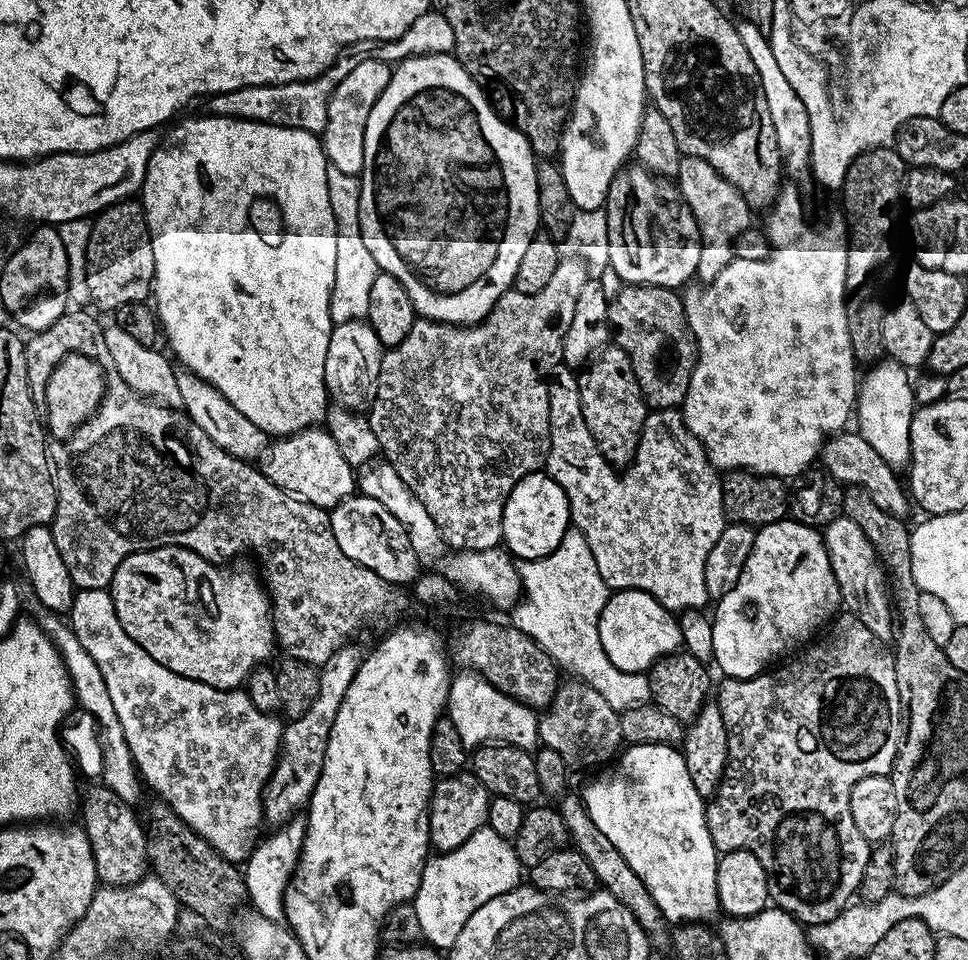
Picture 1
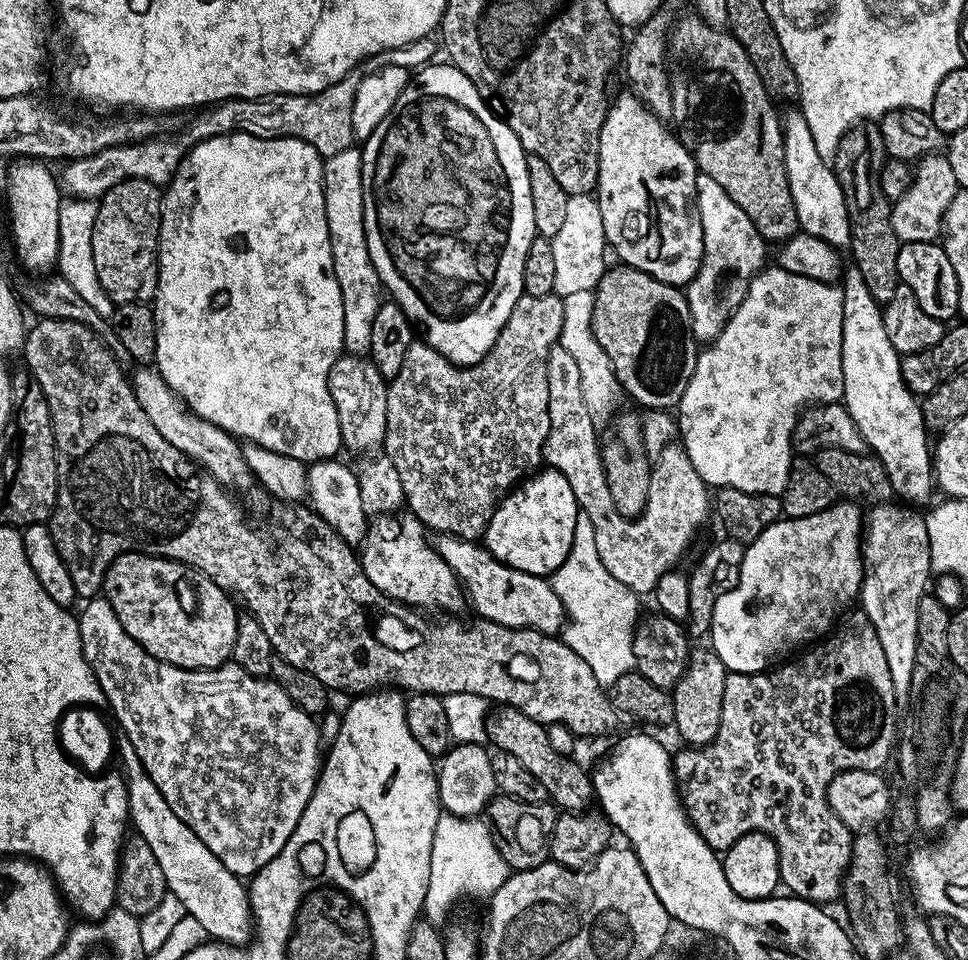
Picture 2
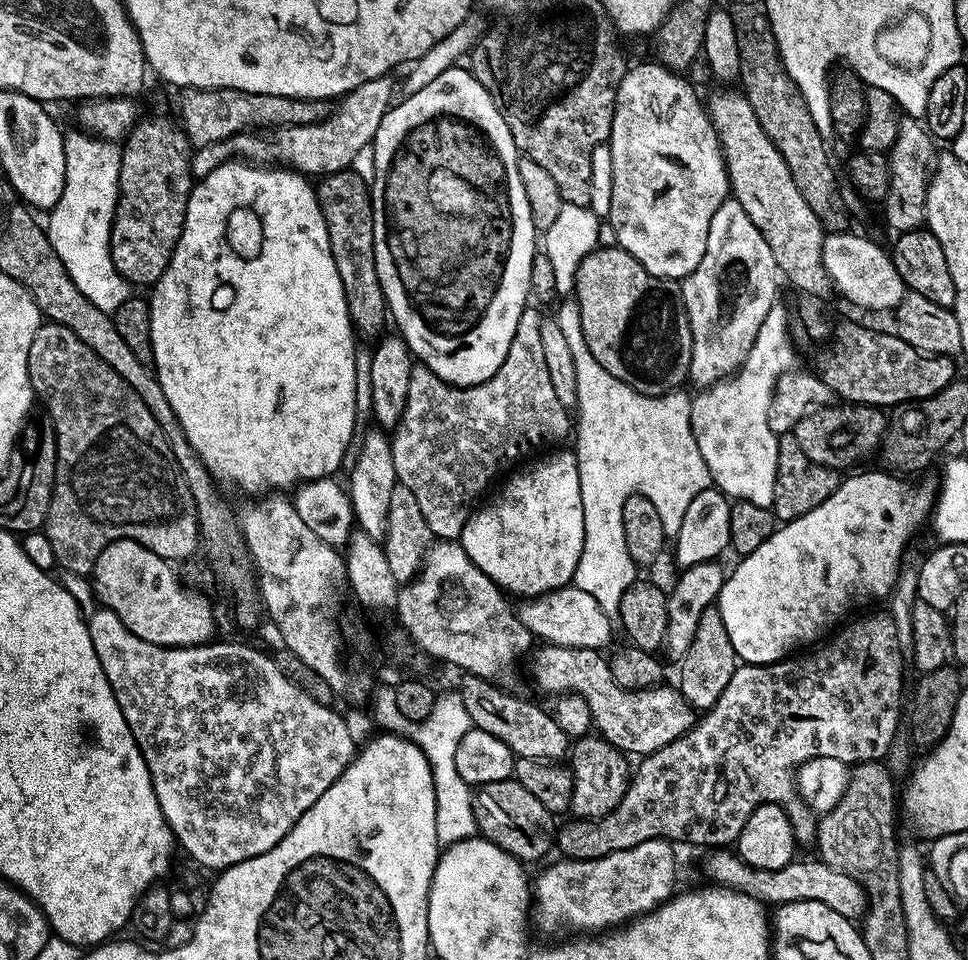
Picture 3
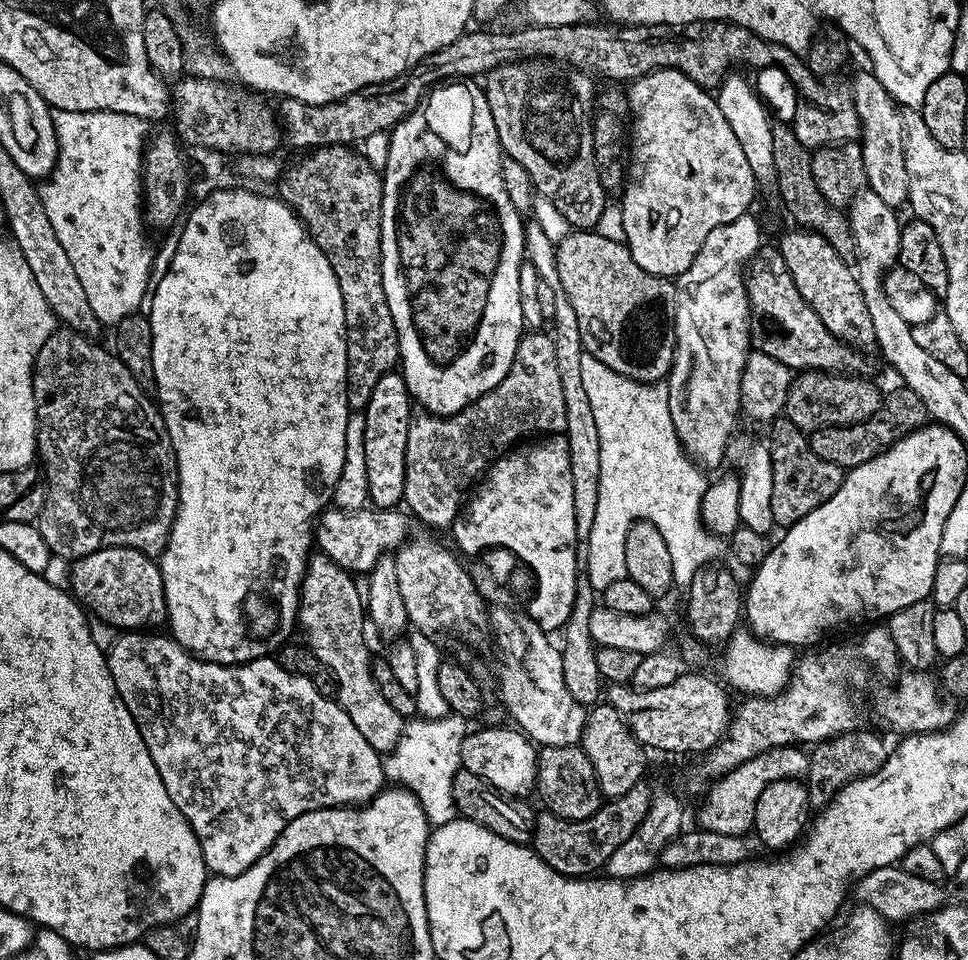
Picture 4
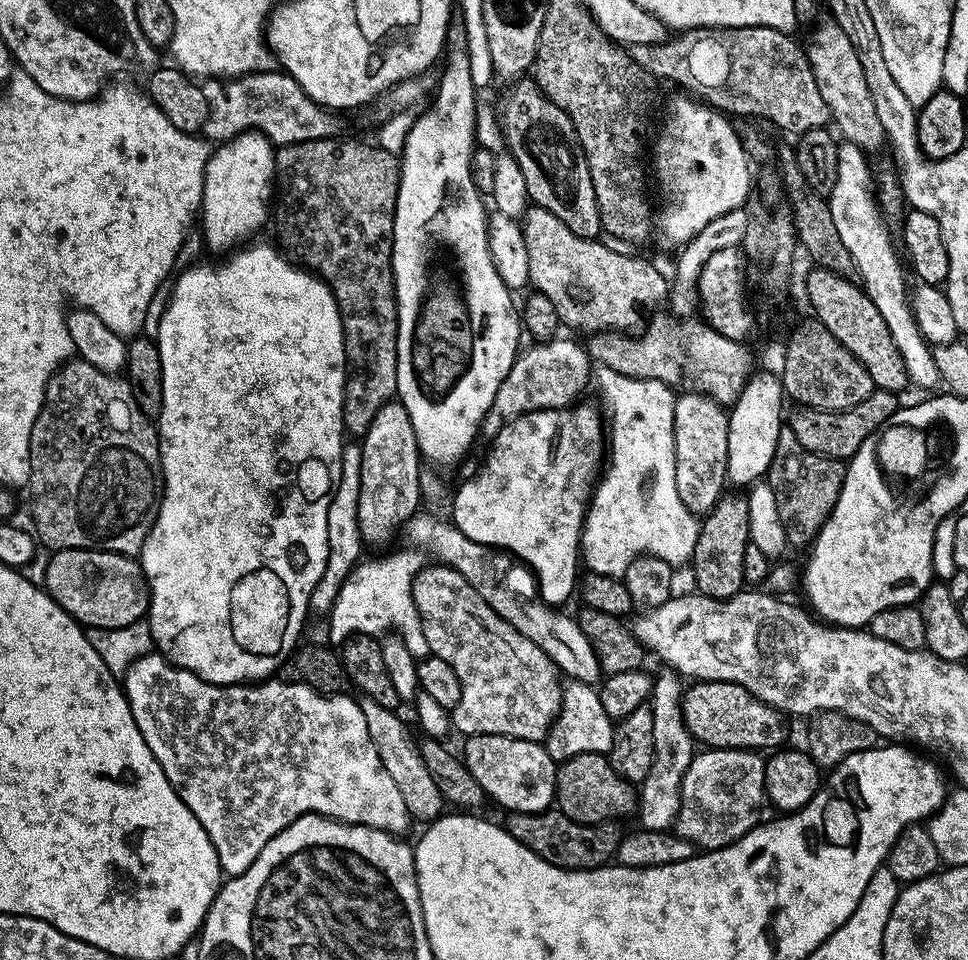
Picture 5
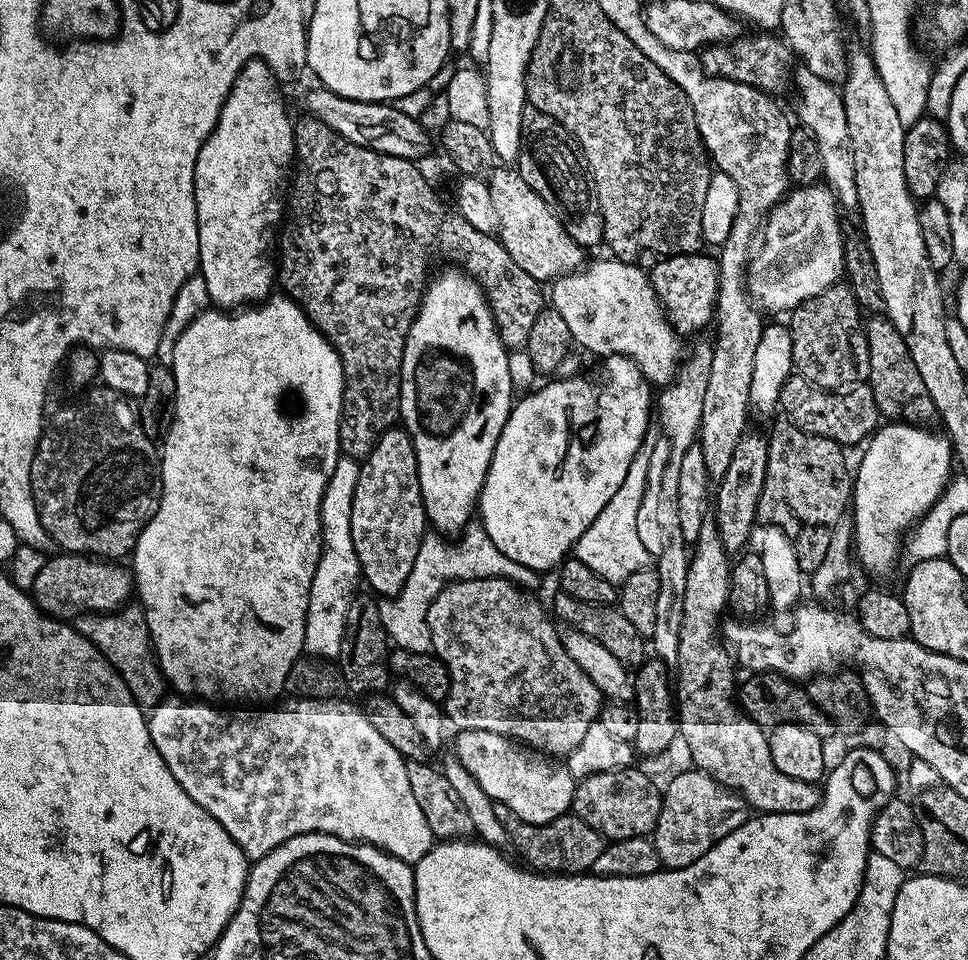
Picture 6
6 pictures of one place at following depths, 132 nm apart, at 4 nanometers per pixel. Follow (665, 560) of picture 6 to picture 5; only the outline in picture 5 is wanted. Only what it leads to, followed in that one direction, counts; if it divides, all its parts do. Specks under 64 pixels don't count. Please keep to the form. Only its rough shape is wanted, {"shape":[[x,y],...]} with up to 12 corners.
{"shape":[[679,672],[655,673],[648,773],[638,784],[638,824],[676,823],[694,741],[680,705]]}

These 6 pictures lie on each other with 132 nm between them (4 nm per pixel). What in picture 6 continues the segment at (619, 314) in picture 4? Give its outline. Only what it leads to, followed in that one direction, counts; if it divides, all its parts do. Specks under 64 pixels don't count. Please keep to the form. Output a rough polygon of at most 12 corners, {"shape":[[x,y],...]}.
{"shape":[[515,167],[487,181],[500,245],[530,278],[585,263],[554,210]]}

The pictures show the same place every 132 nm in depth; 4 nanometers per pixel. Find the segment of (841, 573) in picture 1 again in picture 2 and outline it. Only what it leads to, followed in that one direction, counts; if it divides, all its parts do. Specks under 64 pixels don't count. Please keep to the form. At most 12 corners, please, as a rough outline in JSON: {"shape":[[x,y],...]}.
{"shape":[[877,504],[862,528],[859,607],[897,705],[920,657],[934,576],[917,509]]}

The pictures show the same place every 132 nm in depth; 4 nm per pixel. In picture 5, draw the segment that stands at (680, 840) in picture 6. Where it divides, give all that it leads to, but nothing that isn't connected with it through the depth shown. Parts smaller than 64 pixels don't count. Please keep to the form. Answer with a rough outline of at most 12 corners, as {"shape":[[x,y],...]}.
{"shape":[[697,751],[682,778],[676,835],[733,844],[761,819],[765,757]]}

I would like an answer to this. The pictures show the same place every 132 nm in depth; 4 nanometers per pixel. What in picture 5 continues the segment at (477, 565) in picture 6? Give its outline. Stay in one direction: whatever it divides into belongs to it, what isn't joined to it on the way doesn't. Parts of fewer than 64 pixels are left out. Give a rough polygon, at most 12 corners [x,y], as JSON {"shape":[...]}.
{"shape":[[411,546],[356,565],[327,613],[336,646],[391,630],[429,655]]}

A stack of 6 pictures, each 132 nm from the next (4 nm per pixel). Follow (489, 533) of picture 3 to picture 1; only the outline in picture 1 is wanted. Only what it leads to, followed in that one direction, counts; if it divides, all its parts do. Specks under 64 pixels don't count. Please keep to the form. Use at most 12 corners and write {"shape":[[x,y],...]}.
{"shape":[[547,471],[510,490],[503,547],[520,562],[558,550],[571,519]]}

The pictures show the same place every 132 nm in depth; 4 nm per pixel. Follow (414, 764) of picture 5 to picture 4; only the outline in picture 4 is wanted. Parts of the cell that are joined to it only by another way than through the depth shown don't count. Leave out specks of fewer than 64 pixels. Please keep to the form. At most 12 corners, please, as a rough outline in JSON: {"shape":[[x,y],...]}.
{"shape":[[330,557],[300,583],[298,628],[376,752],[406,720],[374,682],[365,597]]}

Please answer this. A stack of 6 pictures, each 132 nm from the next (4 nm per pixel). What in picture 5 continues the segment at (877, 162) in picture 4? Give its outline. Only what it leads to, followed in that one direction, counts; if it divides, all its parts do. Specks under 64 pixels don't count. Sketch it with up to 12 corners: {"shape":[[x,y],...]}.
{"shape":[[831,18],[806,43],[835,131],[866,154],[886,137],[862,62]]}

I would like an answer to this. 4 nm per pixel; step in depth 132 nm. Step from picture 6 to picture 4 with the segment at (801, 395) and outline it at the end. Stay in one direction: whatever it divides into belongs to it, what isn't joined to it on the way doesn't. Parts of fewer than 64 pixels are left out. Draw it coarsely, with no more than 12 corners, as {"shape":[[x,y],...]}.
{"shape":[[897,386],[863,424],[808,436],[818,458],[862,466],[929,420],[922,398]]}

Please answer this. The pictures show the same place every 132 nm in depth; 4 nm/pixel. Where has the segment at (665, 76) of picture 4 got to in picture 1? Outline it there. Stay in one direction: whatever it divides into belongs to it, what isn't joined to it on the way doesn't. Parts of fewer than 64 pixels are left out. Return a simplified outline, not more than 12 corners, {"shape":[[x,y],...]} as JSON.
{"shape":[[621,168],[605,200],[609,269],[680,290],[700,227],[671,179]]}

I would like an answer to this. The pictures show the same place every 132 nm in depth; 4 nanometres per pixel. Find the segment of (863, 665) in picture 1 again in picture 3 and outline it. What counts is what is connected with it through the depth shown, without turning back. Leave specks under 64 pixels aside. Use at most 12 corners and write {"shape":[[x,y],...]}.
{"shape":[[889,613],[741,663],[559,855],[735,845],[810,758],[883,761],[906,652]]}

